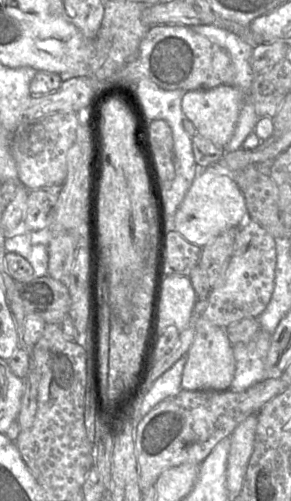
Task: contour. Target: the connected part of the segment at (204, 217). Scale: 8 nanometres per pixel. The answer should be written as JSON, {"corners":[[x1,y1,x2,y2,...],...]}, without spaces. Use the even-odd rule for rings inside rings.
{"corners":[[216,165,199,169,199,173,182,201,174,221,174,230,188,242,205,247,222,232,241,225,248,217,245,197,227,170,218,170]]}

